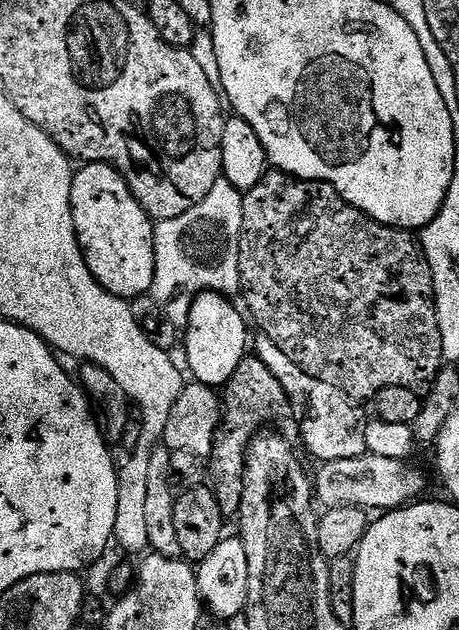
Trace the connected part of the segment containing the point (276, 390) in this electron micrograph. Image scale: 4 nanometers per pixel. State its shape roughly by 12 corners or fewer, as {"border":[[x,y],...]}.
{"border":[[244,357],[221,397],[209,481],[238,514],[247,449],[289,413],[281,383]]}

